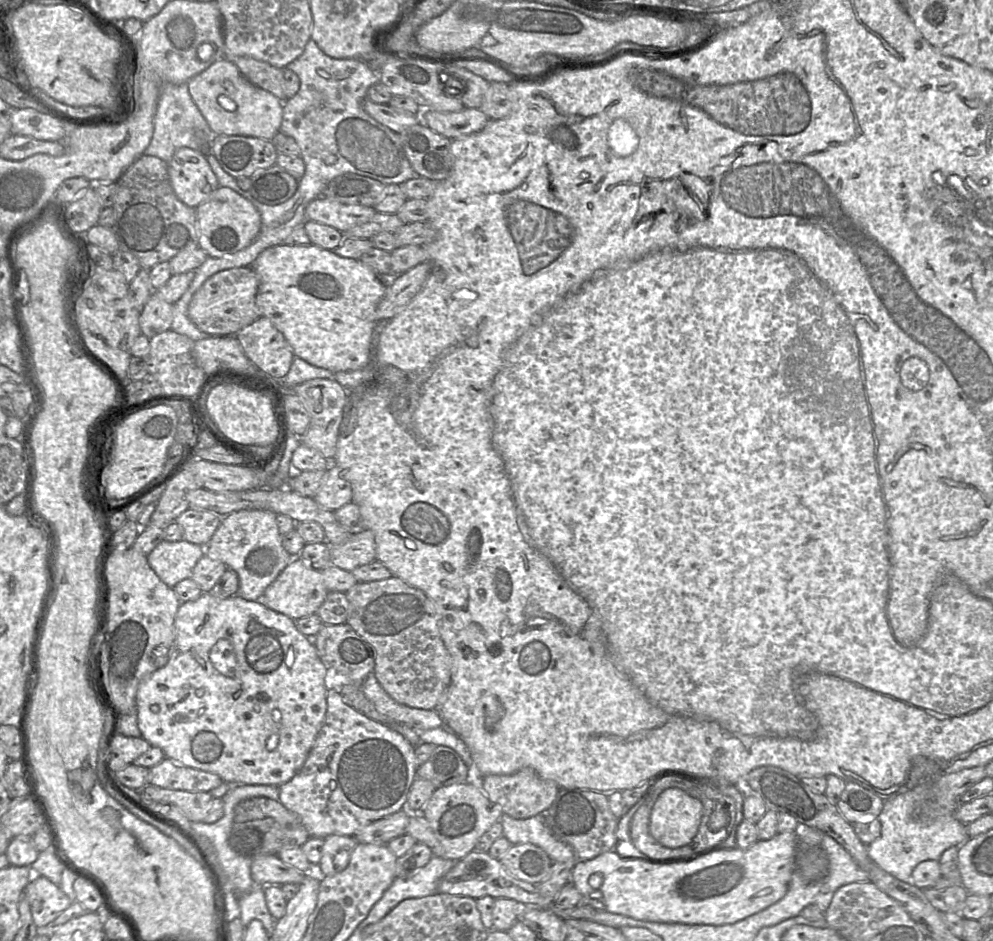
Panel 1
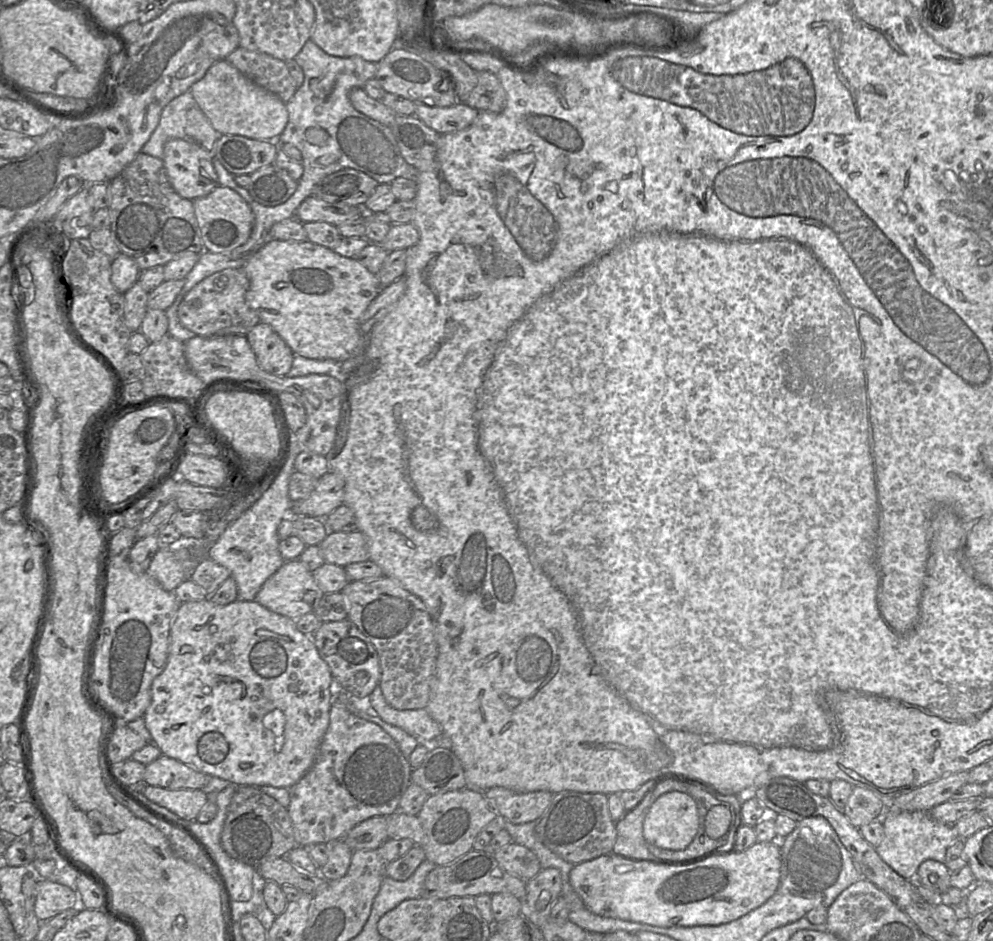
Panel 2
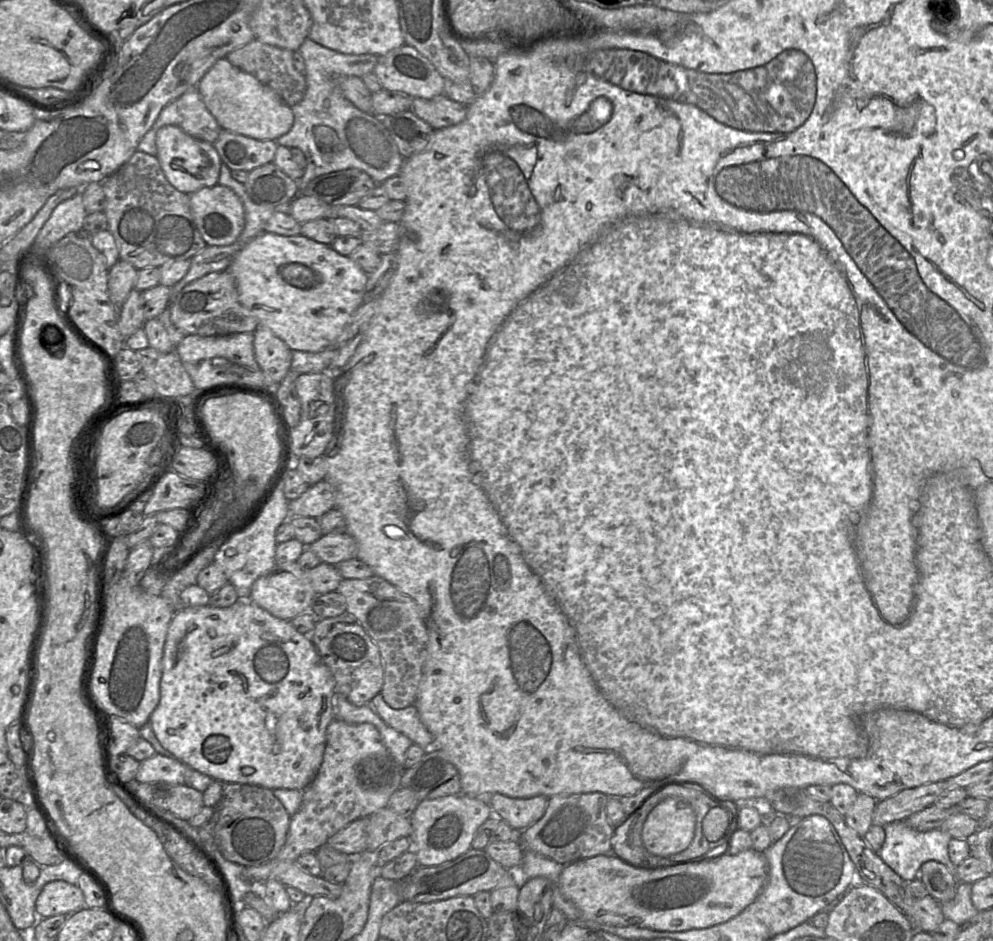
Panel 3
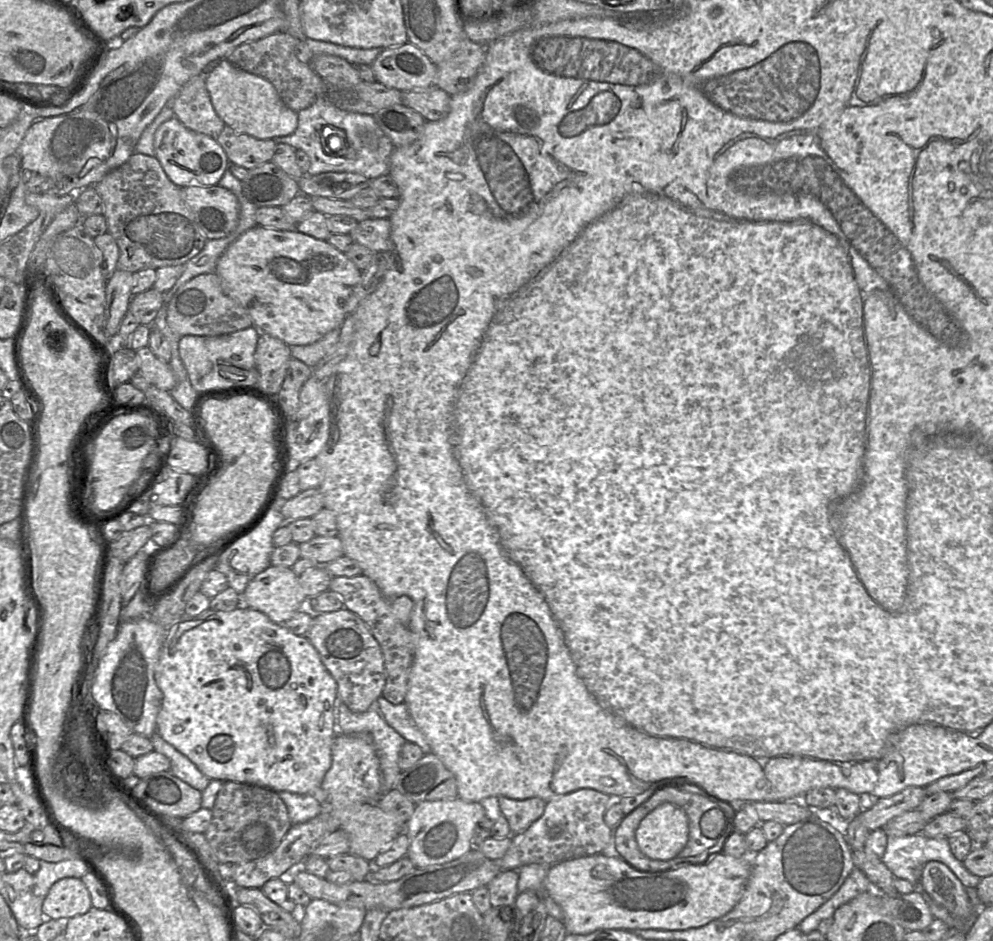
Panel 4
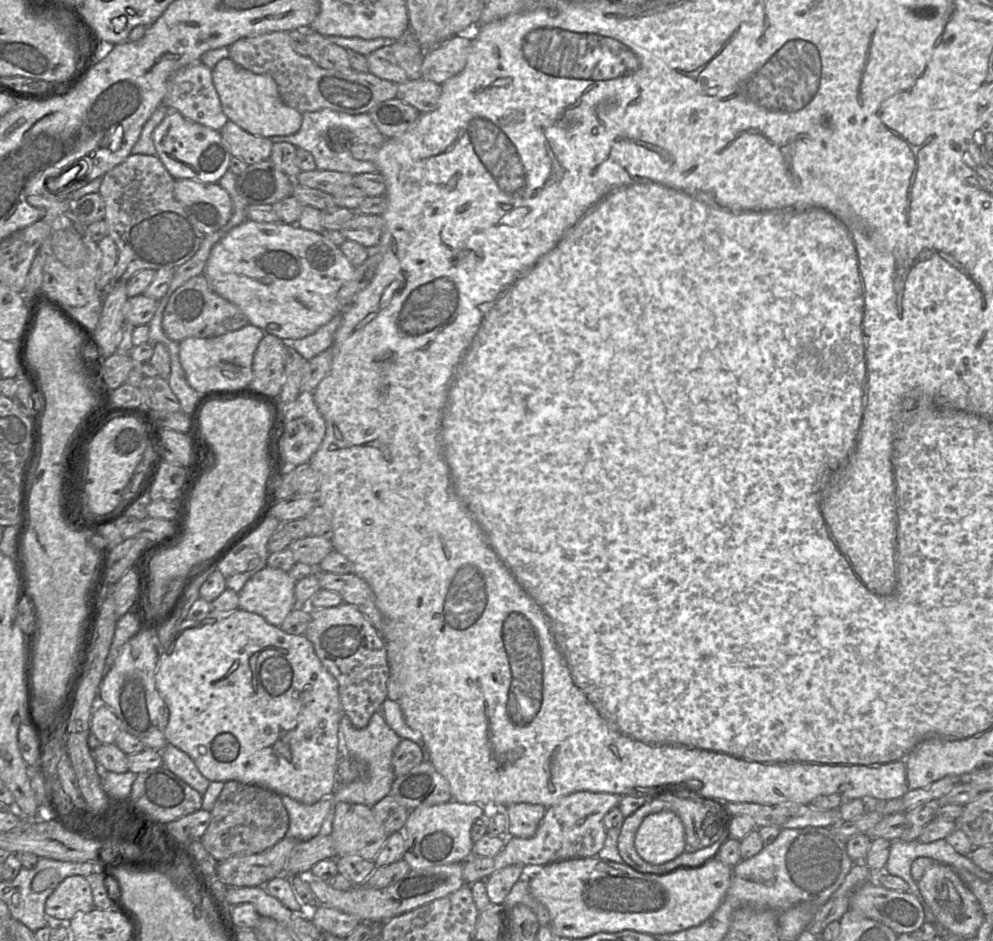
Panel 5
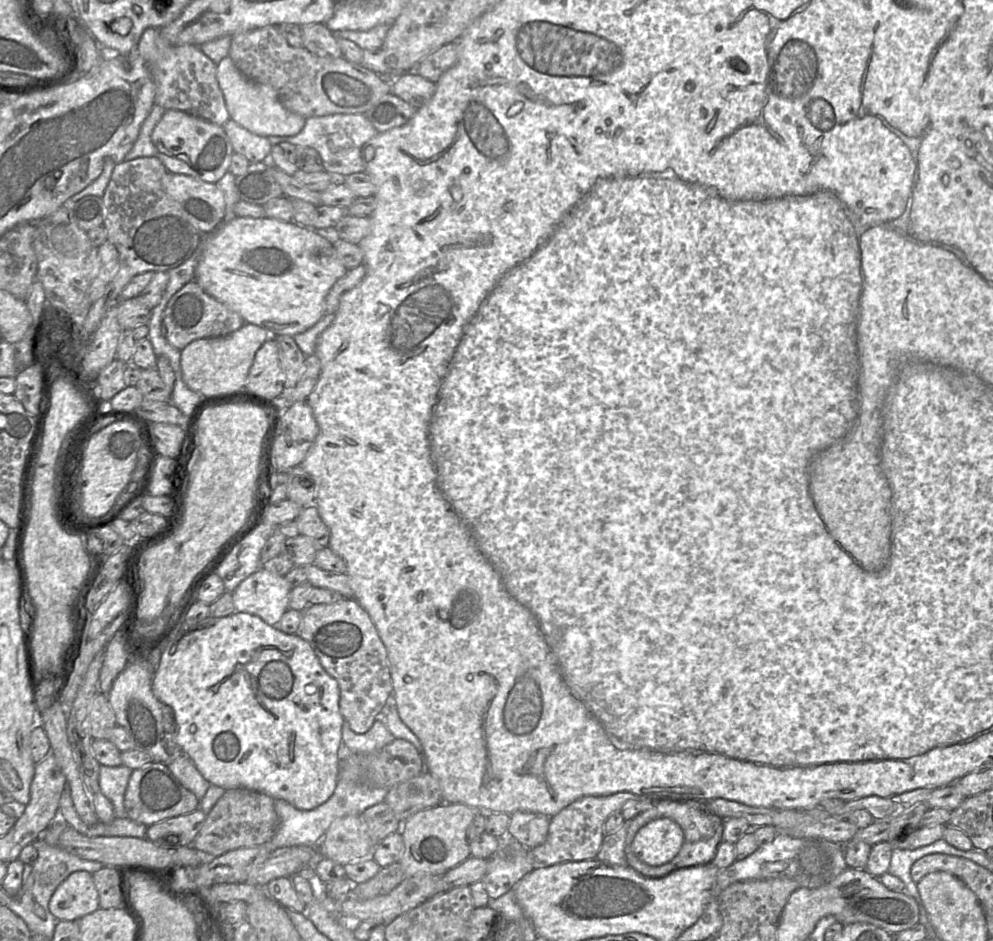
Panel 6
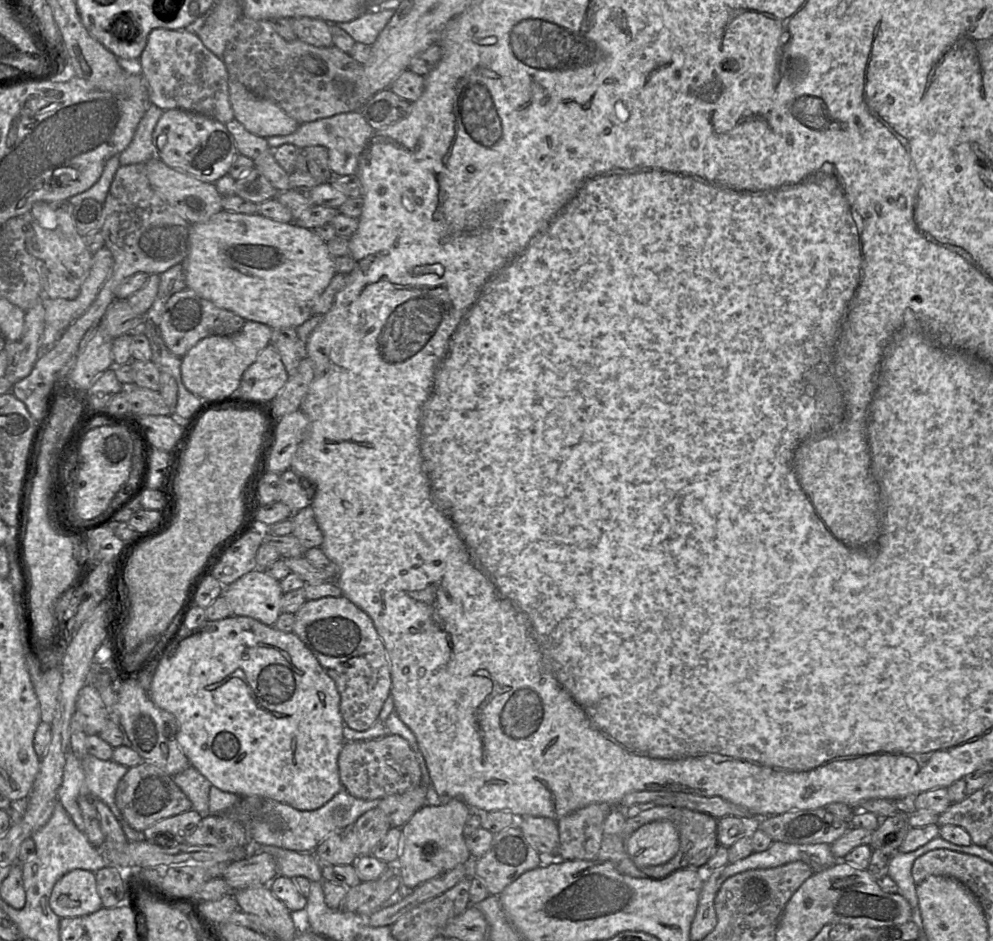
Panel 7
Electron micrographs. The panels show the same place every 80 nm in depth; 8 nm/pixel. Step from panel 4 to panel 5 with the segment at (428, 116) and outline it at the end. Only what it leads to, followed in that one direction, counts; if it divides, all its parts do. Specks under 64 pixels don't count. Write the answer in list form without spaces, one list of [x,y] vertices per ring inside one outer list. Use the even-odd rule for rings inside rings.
[[[418,79],[398,84],[397,98],[415,107],[420,113],[427,113],[438,107],[441,92],[440,84]]]

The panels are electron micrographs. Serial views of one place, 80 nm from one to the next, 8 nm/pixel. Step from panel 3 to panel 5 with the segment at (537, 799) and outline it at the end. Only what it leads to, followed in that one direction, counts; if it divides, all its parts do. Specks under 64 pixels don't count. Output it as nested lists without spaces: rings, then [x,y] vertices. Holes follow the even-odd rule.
[[[515,803],[505,809],[508,833],[514,837],[531,838],[535,835],[547,808],[541,804]]]

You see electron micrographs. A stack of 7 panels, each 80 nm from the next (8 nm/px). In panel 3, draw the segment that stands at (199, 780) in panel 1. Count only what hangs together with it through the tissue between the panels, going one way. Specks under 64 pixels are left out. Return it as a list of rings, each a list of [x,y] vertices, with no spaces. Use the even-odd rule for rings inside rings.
[[[156,753],[152,757],[140,762],[136,780],[139,783],[185,784],[186,767],[189,766],[175,757]]]

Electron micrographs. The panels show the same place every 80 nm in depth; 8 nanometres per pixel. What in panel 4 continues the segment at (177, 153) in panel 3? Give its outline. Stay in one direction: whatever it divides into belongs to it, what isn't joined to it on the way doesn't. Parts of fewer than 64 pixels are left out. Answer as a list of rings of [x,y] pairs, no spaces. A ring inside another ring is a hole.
[[[176,116],[162,123],[156,130],[154,149],[155,157],[166,175],[180,188],[217,185],[230,164],[224,149],[215,138],[190,130]]]

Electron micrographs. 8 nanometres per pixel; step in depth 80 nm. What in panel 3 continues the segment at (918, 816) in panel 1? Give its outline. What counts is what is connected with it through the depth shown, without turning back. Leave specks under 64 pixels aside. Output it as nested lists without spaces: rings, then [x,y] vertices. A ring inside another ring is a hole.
[[[903,820],[885,825],[884,831],[885,841],[878,854],[904,881],[909,882],[918,878],[921,865],[929,860],[944,864],[948,871],[957,879],[957,866],[952,863],[948,854],[948,844],[952,839],[949,833],[939,828],[919,831],[910,827]]]

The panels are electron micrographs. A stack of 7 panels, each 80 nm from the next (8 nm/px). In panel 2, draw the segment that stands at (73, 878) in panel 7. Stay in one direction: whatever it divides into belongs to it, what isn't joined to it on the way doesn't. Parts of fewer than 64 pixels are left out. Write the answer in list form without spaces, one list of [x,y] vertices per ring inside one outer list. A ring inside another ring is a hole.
[[[39,879],[36,885],[35,913],[38,919],[47,921],[62,911],[68,910],[80,904],[81,895],[78,891],[73,891],[68,886],[48,879]]]

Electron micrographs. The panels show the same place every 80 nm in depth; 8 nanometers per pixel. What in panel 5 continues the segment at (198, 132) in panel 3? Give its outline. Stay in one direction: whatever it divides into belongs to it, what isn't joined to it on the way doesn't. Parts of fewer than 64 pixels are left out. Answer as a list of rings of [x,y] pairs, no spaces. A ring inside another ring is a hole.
[[[202,62],[190,64],[178,70],[169,80],[163,104],[171,110],[176,110],[187,119],[220,131],[228,118],[222,110],[219,95],[212,79],[212,69]]]

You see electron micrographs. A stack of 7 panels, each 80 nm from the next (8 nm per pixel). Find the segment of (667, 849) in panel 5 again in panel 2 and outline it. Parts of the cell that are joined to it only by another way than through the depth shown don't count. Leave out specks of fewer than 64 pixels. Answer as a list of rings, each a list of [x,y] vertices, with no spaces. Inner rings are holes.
[[[673,790],[661,795],[649,808],[643,823],[643,836],[648,844],[656,847],[683,850],[693,841],[698,828],[696,801],[688,793]]]

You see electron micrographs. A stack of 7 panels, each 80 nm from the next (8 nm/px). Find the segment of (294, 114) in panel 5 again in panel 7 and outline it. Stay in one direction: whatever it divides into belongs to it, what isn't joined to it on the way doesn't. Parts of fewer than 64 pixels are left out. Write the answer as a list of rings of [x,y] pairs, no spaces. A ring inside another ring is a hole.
[[[229,78],[228,87],[234,118],[249,132],[268,138],[289,135],[300,126],[277,104],[255,95],[235,78]]]

